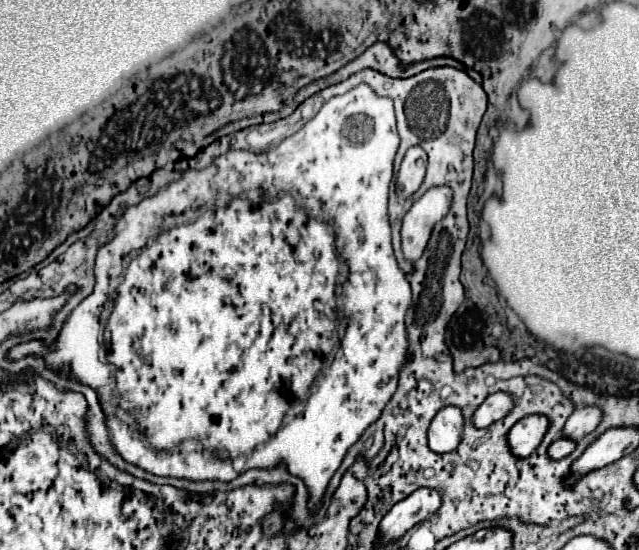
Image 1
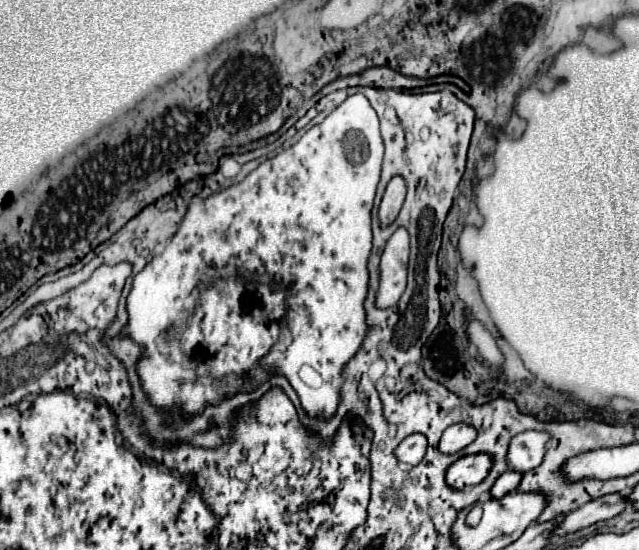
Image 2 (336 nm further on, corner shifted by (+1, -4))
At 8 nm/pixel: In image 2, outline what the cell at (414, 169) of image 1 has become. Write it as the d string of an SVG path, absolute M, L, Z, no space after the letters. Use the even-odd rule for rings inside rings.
M394 176L386 186L386 192L384 192L380 208L378 208L382 226L388 226L396 220L404 198L406 198L406 180L402 176Z

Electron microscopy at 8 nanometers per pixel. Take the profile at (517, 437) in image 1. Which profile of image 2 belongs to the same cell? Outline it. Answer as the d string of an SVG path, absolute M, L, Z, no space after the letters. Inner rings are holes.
M472 454L472 456L462 456L460 460L456 460L448 472L446 472L446 482L452 488L464 488L470 484L478 484L486 478L486 474L490 472L490 466L494 462L490 462L490 454Z

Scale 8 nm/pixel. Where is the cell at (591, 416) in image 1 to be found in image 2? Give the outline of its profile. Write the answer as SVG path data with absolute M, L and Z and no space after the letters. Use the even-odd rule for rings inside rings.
M528 430L512 438L510 450L508 450L508 464L516 472L528 472L542 464L542 458L546 456L550 434Z

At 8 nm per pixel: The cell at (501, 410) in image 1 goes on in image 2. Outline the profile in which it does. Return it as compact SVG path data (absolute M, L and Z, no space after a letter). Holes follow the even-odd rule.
M452 424L450 428L444 430L442 434L442 440L440 440L440 450L444 454L456 454L460 452L462 448L466 448L470 442L474 442L478 434L474 434L474 426L470 424Z

